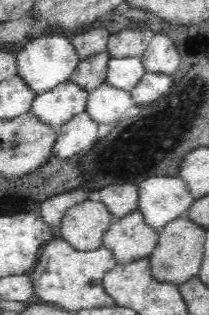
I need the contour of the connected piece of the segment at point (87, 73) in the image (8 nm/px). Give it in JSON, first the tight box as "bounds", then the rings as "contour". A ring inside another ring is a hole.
{"bounds":[69,51,111,91],"contour":[[[102,51],[85,61],[81,61],[69,81],[76,82],[76,85],[83,86],[88,91],[96,89],[105,82],[106,71],[108,71],[111,59],[110,53]]]}

